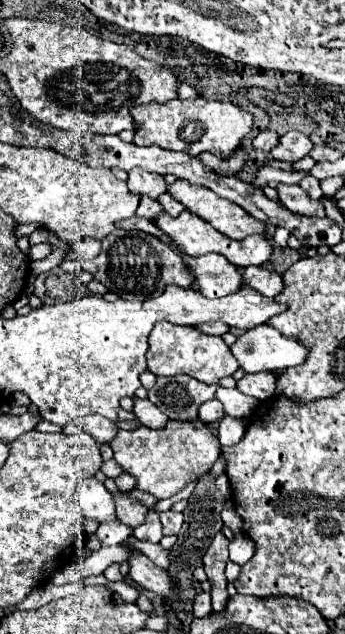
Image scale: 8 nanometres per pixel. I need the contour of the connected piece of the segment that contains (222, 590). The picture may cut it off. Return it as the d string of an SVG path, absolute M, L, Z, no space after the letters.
M218 533L214 537L214 541L210 543L204 555L204 569L206 569L206 575L208 575L208 581L212 583L212 591L210 591L210 597L212 597L212 611L214 613L222 613L226 603L228 603L228 591L226 591L226 575L224 575L224 567L228 563L228 539Z

